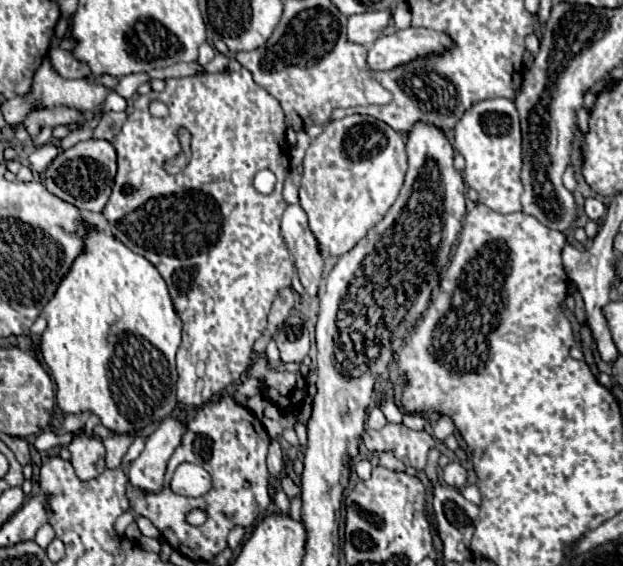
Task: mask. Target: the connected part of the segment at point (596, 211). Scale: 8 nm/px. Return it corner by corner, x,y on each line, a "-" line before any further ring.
587,197
587,199
585,199
585,213
587,213
589,219
593,219
593,221
601,221
603,215
607,213
607,207
605,207
599,199
595,199
595,197

